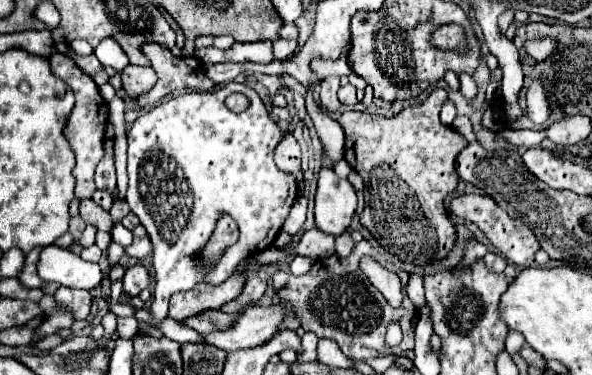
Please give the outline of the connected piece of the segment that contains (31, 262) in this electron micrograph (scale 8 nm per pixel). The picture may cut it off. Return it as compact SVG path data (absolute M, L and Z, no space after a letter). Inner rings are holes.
M33 249L33 253L27 255L25 265L23 265L23 271L17 277L25 289L33 289L33 287L41 287L43 285L43 281L37 275L37 259L39 259L39 253L41 253L41 249L37 249L37 251Z

